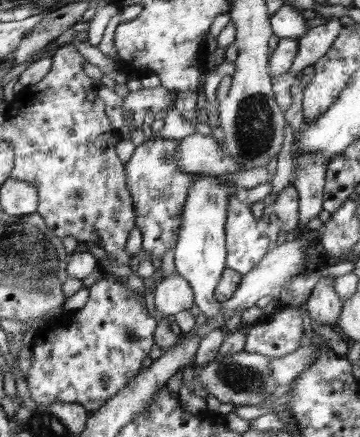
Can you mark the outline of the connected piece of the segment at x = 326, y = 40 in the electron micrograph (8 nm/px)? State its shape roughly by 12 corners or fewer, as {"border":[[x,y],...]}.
{"border":[[337,17],[297,40],[288,73],[298,76],[324,57],[342,31]]}

